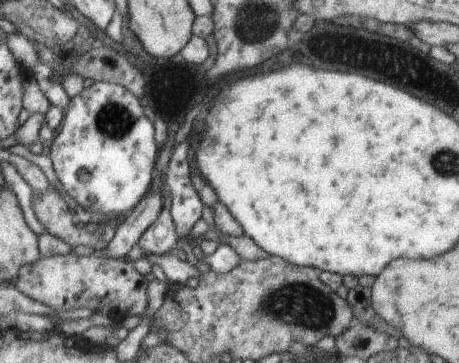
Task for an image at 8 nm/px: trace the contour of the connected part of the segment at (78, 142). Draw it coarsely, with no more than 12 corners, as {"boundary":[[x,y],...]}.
{"boundary":[[121,84],[70,99],[49,143],[89,213],[127,215],[152,187],[153,124]]}

